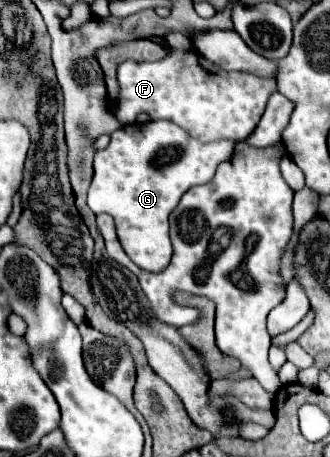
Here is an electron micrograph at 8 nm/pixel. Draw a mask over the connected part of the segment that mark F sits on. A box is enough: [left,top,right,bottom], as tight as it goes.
[116,36,278,142]

